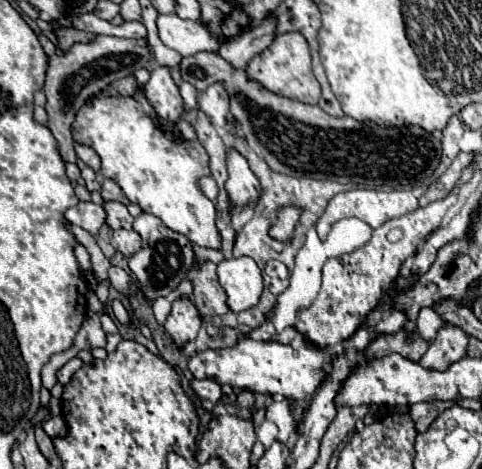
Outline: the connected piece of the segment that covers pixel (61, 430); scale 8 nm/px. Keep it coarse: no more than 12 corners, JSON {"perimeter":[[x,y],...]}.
{"perimeter":[[48,414],[40,424],[48,436],[66,434],[66,422],[62,416]]}

